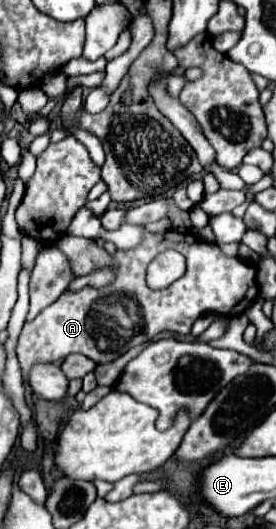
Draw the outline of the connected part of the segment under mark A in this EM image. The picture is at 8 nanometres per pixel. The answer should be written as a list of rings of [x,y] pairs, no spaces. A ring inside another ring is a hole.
[[[174,229],[164,233],[144,231],[138,247],[128,251],[116,249],[114,255],[90,239],[64,235],[58,241],[58,249],[68,257],[74,277],[84,277],[96,269],[112,269],[116,277],[110,285],[100,289],[88,285],[78,293],[60,295],[56,303],[24,325],[16,351],[22,367],[22,385],[28,395],[32,393],[28,373],[34,363],[52,363],[70,353],[82,353],[96,363],[110,363],[160,331],[168,329],[188,335],[192,323],[204,313],[224,311],[216,315],[240,315],[258,295],[256,267],[252,263],[240,257],[226,257],[218,245],[202,243],[192,233],[178,233]],[[164,249],[174,249],[186,257],[186,273],[170,287],[154,291],[146,285],[146,267]]]

